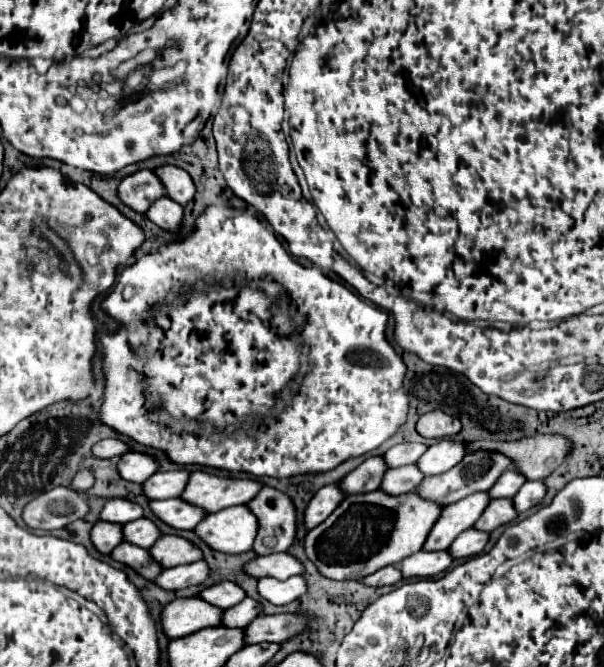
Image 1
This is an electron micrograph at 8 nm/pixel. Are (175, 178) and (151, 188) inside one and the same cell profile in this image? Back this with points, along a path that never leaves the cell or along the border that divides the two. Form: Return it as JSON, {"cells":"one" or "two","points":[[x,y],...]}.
{"cells":"two","points":[[153,171],[153,173],[156,175],[156,178],[159,178],[159,181],[163,184],[163,189],[166,193],[166,196]]}

